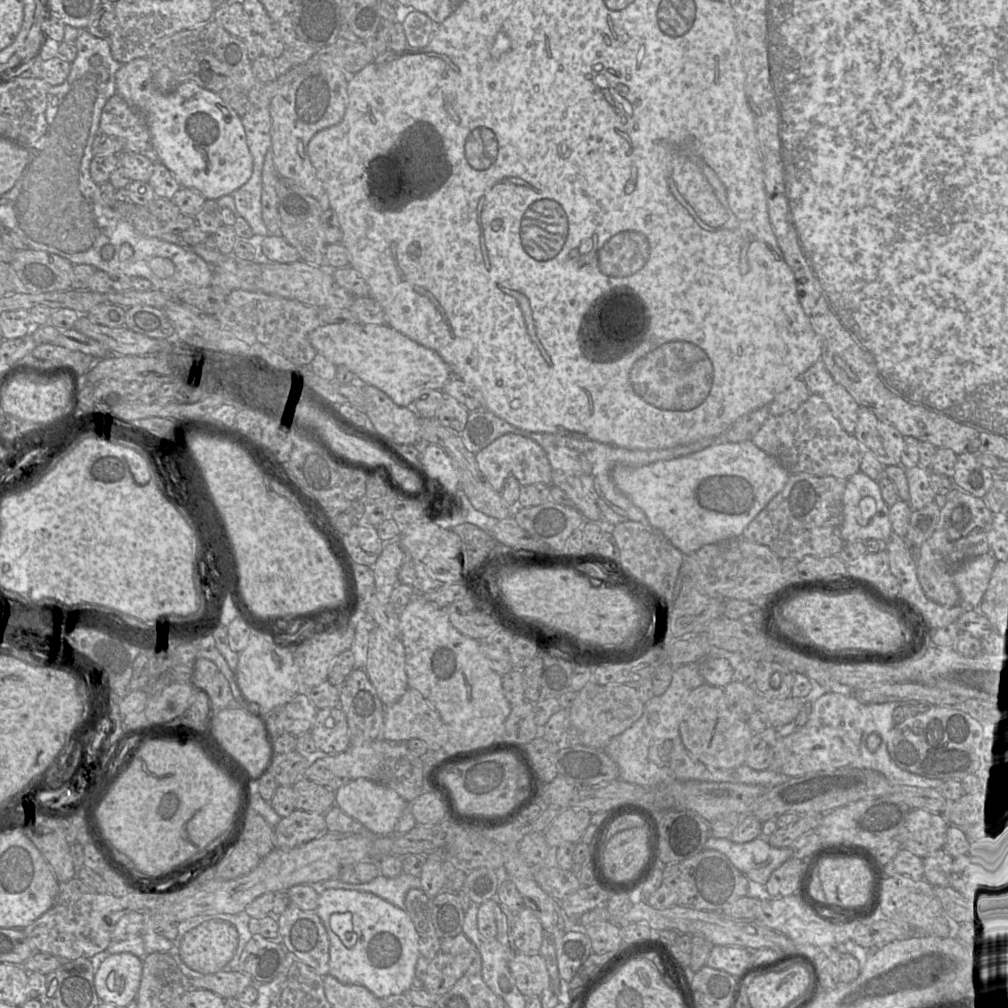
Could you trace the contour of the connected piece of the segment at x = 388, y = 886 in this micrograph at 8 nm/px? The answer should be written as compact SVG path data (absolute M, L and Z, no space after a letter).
M400 874L394 878L377 876L372 881L362 884L352 884L331 879L311 884L319 893L328 889L346 889L375 894L390 904L403 909L405 897L410 889L420 889L419 876Z

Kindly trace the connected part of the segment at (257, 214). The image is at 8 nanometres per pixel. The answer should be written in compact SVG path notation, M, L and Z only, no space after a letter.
M253 170L250 179L231 196L234 198L237 216L244 218L251 226L255 241L269 234L262 218L262 170Z

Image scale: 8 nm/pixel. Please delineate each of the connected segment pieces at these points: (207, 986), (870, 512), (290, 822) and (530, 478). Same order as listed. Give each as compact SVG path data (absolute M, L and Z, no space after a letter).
M220 971L214 974L189 978L192 989L209 990L223 999L235 998L248 986L257 985L248 975L237 971Z
M859 471L846 481L843 495L841 537L844 543L876 539L887 542L893 532L889 517L890 507L884 501L877 481Z
M296 809L273 829L275 847L294 848L321 836L327 826L324 814Z
M505 434L475 454L479 470L493 490L500 493L507 477L513 476L521 487L532 484L550 486L552 468L543 448L534 440L518 434Z

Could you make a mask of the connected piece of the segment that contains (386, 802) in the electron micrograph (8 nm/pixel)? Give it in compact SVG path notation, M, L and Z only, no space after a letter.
M364 778L350 780L335 791L335 805L375 835L392 835L407 801L389 787Z

